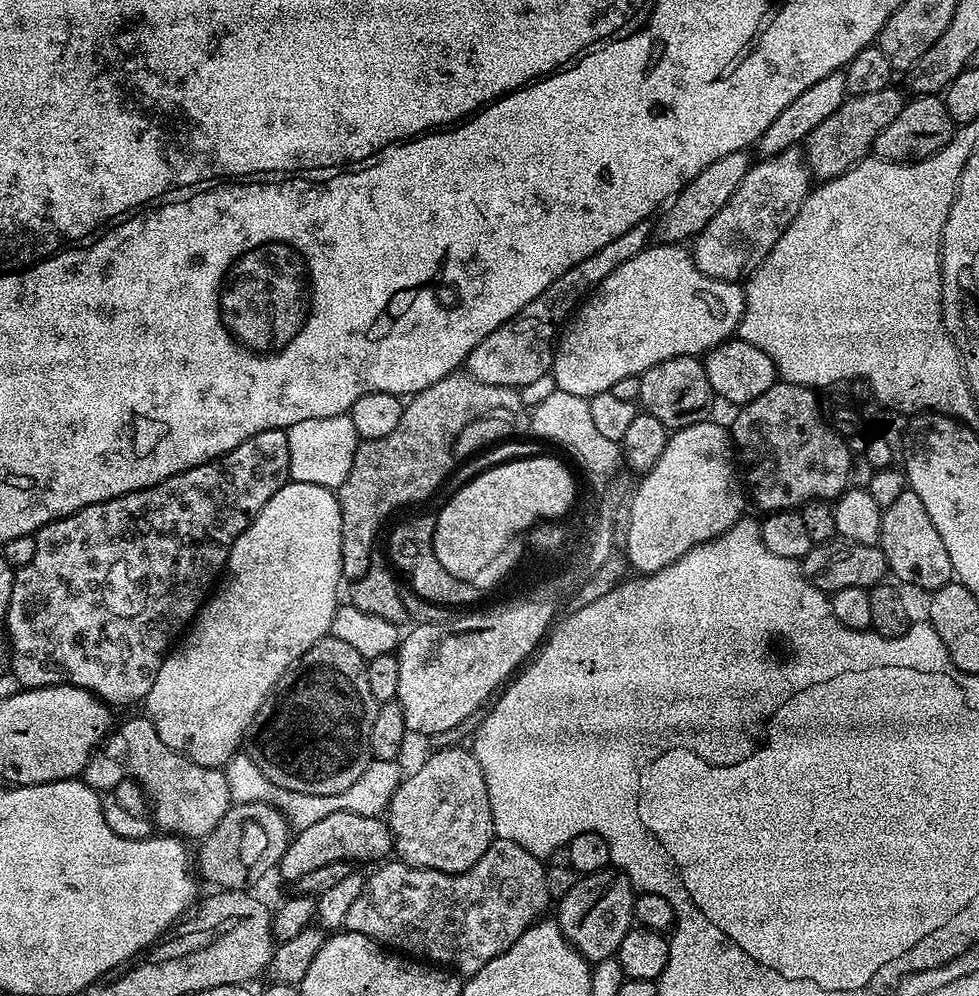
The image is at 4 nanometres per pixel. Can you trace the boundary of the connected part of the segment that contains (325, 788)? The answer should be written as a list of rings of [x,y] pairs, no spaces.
[[[331,634],[274,682],[244,735],[242,751],[280,788],[302,794],[342,794],[370,763],[370,726],[378,701],[370,694],[364,656]]]

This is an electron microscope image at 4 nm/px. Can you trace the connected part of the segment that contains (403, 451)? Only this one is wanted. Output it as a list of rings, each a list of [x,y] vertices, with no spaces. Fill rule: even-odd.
[[[457,370],[449,374],[446,378],[442,378],[438,382],[434,382],[434,386],[426,386],[426,390],[416,393],[405,403],[404,413],[398,421],[398,430],[394,430],[394,434],[386,434],[386,438],[374,438],[361,442],[356,447],[354,454],[354,462],[350,466],[350,474],[346,478],[346,482],[342,482],[342,486],[338,490],[340,498],[340,509],[342,510],[342,573],[349,581],[356,580],[362,574],[366,574],[366,570],[374,563],[372,556],[372,547],[376,544],[376,535],[380,532],[380,523],[391,514],[395,508],[400,508],[403,504],[416,504],[419,500],[424,500],[467,456],[475,454],[479,448],[484,448],[487,444],[492,444],[495,440],[508,440],[511,436],[516,436],[519,432],[527,433],[530,428],[530,408],[524,404],[521,393],[514,388],[506,386],[490,386],[490,382],[478,382],[473,376],[469,376],[467,371]]]

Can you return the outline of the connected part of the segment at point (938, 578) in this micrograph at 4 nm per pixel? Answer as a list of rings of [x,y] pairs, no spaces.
[[[905,490],[894,503],[882,509],[882,530],[878,546],[884,552],[889,573],[893,577],[896,575],[904,584],[921,588],[924,594],[931,594],[953,583],[950,554],[946,554],[946,545],[934,522],[930,522],[930,514],[926,514],[922,498],[910,490]]]

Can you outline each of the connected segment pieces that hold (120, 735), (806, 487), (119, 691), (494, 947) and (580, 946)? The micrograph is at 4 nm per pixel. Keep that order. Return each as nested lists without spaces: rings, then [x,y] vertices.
[[[140,714],[118,728],[103,741],[99,750],[93,752],[82,773],[84,783],[97,790],[112,790],[125,777],[131,778],[150,793],[151,819],[161,833],[181,838],[209,836],[233,803],[223,771],[198,766],[193,760],[170,750],[170,746],[158,738],[158,730],[154,730],[147,715]]]
[[[778,382],[774,386],[770,386],[770,390],[766,390],[766,394],[758,394],[758,398],[754,398],[750,403],[743,405],[739,409],[740,412],[733,418],[730,423],[730,435],[734,445],[735,455],[738,457],[739,467],[742,469],[742,480],[746,485],[747,495],[761,508],[761,513],[767,514],[770,512],[783,512],[785,510],[796,510],[801,506],[811,502],[811,500],[823,500],[825,502],[835,501],[836,497],[841,492],[849,487],[848,475],[850,474],[850,466],[852,465],[854,456],[853,453],[848,453],[848,448],[845,437],[824,417],[824,412],[820,409],[820,400],[813,389],[808,388],[805,384],[786,384]]]
[[[283,428],[266,430],[262,434],[254,434],[254,438],[246,438],[242,446],[230,450],[224,456],[219,456],[217,460],[210,461],[209,464],[194,466],[182,474],[174,474],[149,488],[122,494],[106,502],[91,504],[66,518],[55,520],[39,528],[34,534],[36,538],[34,558],[30,558],[26,566],[15,569],[10,606],[6,617],[6,623],[8,623],[6,639],[10,645],[10,672],[15,676],[17,685],[25,689],[45,688],[55,684],[73,684],[82,690],[92,692],[109,706],[132,704],[135,700],[143,701],[147,697],[150,686],[154,686],[154,678],[158,678],[158,670],[173,647],[174,641],[195,620],[196,613],[200,611],[200,606],[209,595],[210,589],[225,571],[228,555],[236,539],[243,534],[246,526],[250,526],[250,522],[262,510],[262,506],[266,506],[266,502],[270,502],[270,498],[278,494],[283,484],[289,483],[289,466],[290,442],[287,431]]]
[[[499,838],[465,872],[439,872],[429,868],[412,868],[408,864],[384,862],[371,877],[365,879],[362,894],[350,905],[344,928],[363,936],[371,936],[378,944],[395,950],[409,958],[427,958],[433,965],[443,966],[461,977],[473,976],[490,958],[498,958],[526,930],[545,915],[548,904],[553,903],[550,890],[546,890],[546,864],[530,850]]]
[[[615,866],[603,868],[601,872],[581,875],[576,885],[560,901],[554,913],[562,934],[590,962],[613,959],[619,953],[622,938],[633,927],[632,907],[637,893],[630,878]]]

